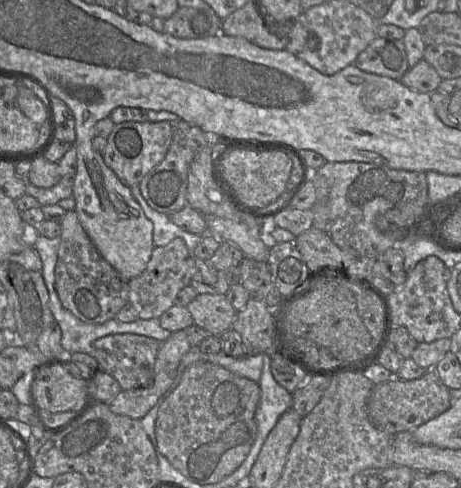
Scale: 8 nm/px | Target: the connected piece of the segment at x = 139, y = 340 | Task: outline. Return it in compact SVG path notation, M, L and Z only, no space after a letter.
M130 333L107 335L93 342L90 356L96 359L99 370L114 377L122 390L129 390L146 387L152 382L155 361L161 344L153 338L142 335Z

